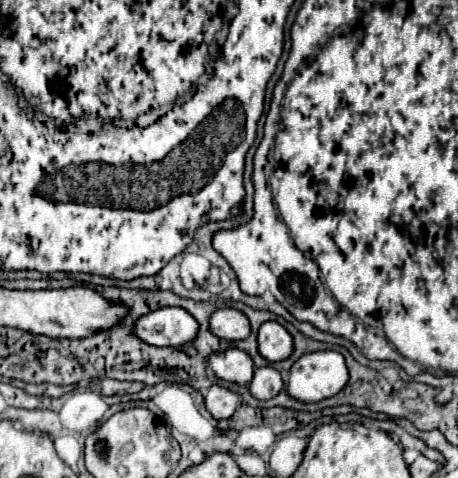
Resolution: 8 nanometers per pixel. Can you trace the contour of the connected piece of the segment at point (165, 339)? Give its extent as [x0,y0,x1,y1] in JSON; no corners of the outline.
[134,308,198,346]

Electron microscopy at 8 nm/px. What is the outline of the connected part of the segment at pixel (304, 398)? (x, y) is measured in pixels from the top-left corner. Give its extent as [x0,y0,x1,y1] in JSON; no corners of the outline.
[286,350,348,402]

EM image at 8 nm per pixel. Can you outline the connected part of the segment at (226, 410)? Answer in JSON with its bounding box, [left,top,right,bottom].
[204,386,240,420]

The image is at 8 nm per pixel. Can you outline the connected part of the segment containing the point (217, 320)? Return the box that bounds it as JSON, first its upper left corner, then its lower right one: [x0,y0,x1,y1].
[210,308,250,340]

